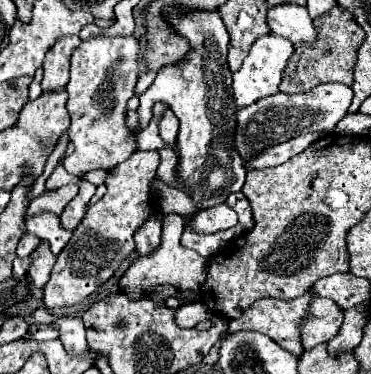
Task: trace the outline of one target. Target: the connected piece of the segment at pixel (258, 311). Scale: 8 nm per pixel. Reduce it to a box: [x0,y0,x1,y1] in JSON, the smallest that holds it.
[229,291,315,357]

